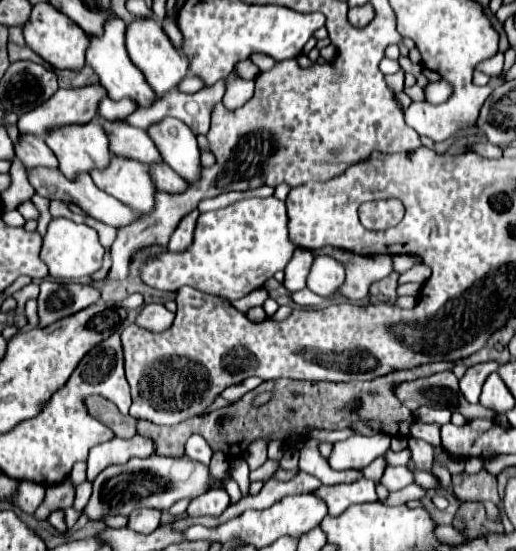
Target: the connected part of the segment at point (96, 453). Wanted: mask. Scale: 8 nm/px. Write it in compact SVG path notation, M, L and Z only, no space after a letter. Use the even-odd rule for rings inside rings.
M135 435L133 439L119 439L115 437L113 441L101 443L91 449L89 459L87 459L87 479L93 481L97 473L101 473L109 465L119 465L127 463L131 457L149 457L155 453L155 443L151 439L145 439L141 435Z

